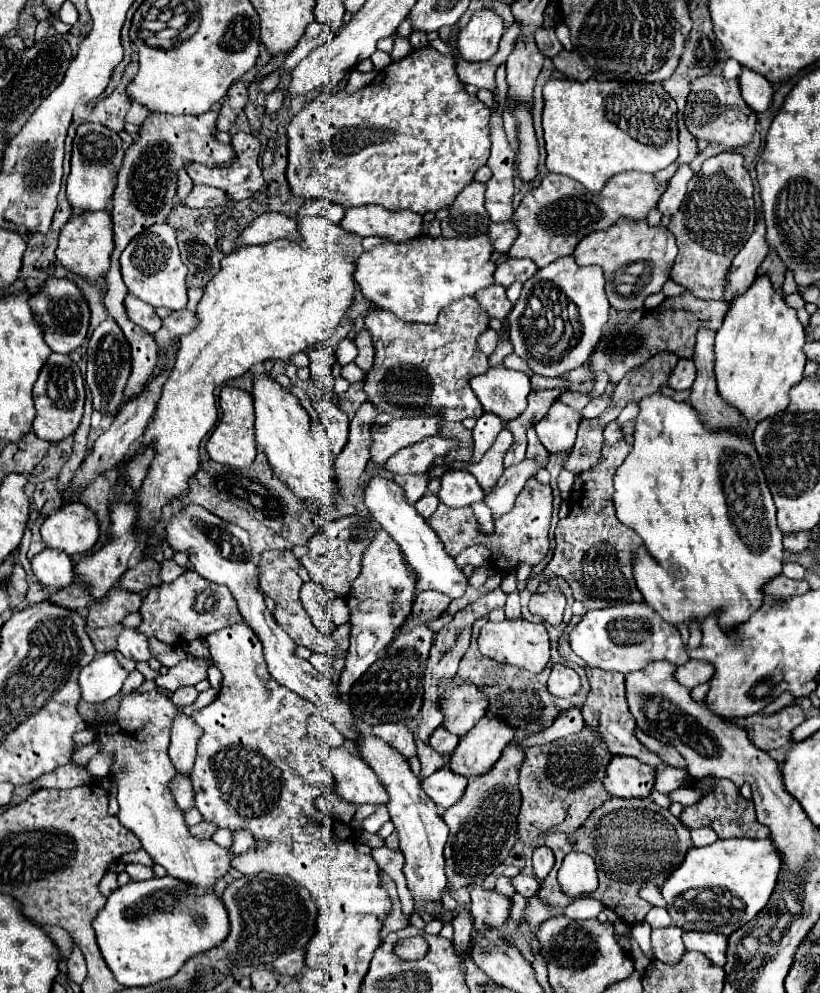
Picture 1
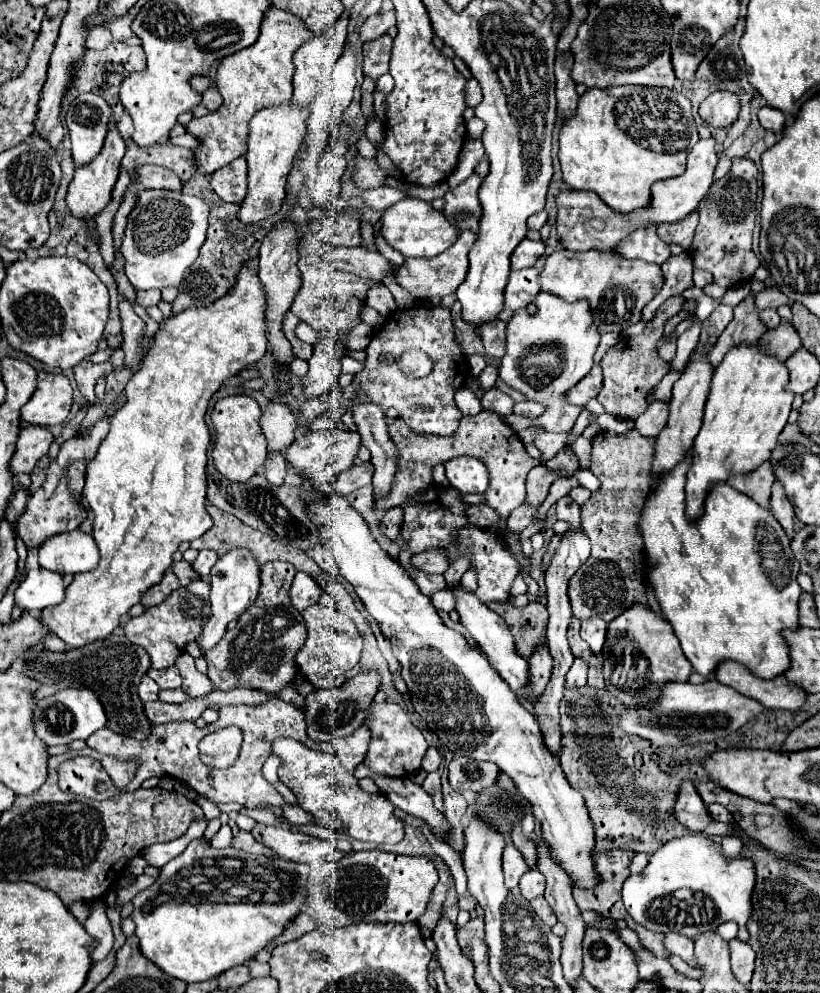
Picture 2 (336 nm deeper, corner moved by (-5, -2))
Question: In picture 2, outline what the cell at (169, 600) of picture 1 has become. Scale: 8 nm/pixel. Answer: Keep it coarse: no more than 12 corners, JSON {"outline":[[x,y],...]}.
{"outline":[[206,579],[126,621],[126,637],[154,669],[194,641],[208,621]]}

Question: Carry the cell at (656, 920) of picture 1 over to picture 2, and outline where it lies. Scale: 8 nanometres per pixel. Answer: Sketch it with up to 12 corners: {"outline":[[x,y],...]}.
{"outline":[[666,933],[664,947],[694,965],[694,941]]}

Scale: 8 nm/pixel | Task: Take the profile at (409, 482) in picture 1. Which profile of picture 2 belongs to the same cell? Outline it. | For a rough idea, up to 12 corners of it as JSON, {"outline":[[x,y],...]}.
{"outline":[[392,507],[382,513],[382,531],[398,539],[404,509]]}

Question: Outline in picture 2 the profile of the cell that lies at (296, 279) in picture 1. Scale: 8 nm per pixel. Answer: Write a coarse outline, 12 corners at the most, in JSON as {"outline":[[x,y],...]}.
{"outline":[[254,265],[164,319],[88,465],[100,563],[42,623],[108,637],[212,527],[204,421],[268,349]]}

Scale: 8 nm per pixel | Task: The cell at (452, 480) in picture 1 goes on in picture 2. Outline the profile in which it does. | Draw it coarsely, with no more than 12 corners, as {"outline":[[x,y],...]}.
{"outline":[[472,457],[444,463],[460,493],[484,493],[486,467]]}

